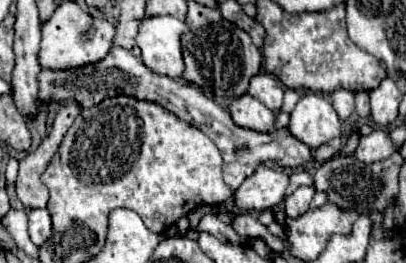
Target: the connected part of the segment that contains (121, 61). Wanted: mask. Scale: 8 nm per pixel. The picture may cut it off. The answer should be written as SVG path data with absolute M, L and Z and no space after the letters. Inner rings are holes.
M112 48L108 56L96 64L88 64L82 68L74 70L42 70L40 72L40 102L50 102L50 100L76 100L84 108L92 108L100 104L106 98L112 96L136 96L136 100L148 100L156 102L186 124L192 124L194 128L200 128L220 150L222 160L224 160L224 180L226 184L236 190L244 178L252 176L254 170L272 160L284 168L298 168L306 160L312 158L312 148L308 148L304 142L296 140L288 128L280 128L270 134L262 134L256 130L240 128L234 124L232 116L228 110L218 106L214 100L206 98L200 88L186 84L182 80L170 80L168 76L154 74L144 66L140 58L136 58L132 52L122 50L122 48Z

